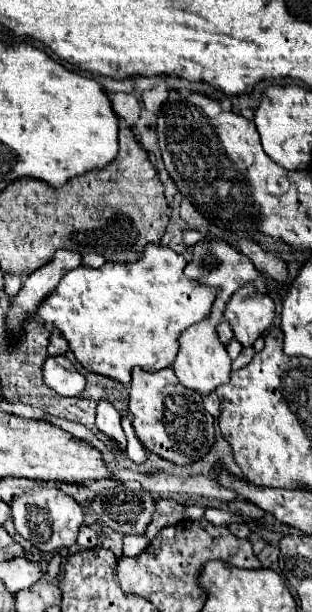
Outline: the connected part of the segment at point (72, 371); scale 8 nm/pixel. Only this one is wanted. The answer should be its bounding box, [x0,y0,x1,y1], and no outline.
[43,355,87,397]

